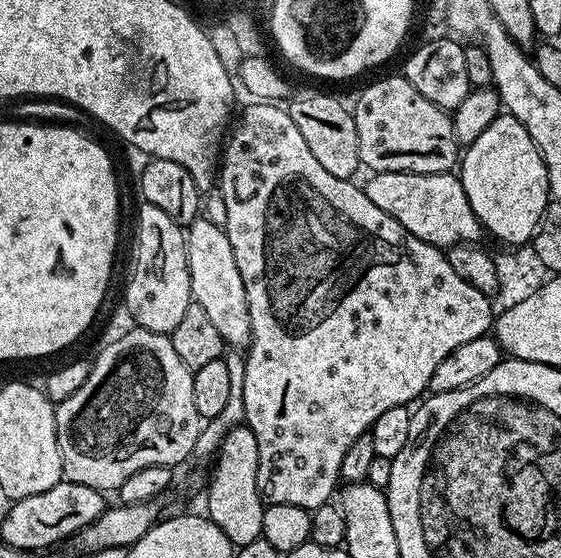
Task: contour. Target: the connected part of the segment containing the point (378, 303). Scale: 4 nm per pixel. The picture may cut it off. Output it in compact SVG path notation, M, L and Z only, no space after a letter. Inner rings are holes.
M252 101L249 104L241 113L240 120L238 115L223 144L222 162L218 167L218 190L226 201L225 228L230 237L230 249L234 249L234 261L238 261L238 273L242 273L242 281L246 285L246 301L250 309L252 341L244 355L246 381L242 385L242 401L246 405L244 423L258 441L258 489L261 499L265 504L298 505L313 511L337 494L336 483L341 482L342 459L350 445L371 429L386 409L415 404L428 391L428 382L430 377L434 377L434 369L438 369L438 361L450 357L458 345L466 345L466 341L474 341L493 330L493 300L478 293L470 281L458 277L441 248L414 237L401 223L394 221L390 213L382 213L382 209L370 201L363 186L355 187L352 179L326 173L326 169L322 169L322 164L314 158L314 153L310 153L302 133L298 133L283 106L272 101Z

